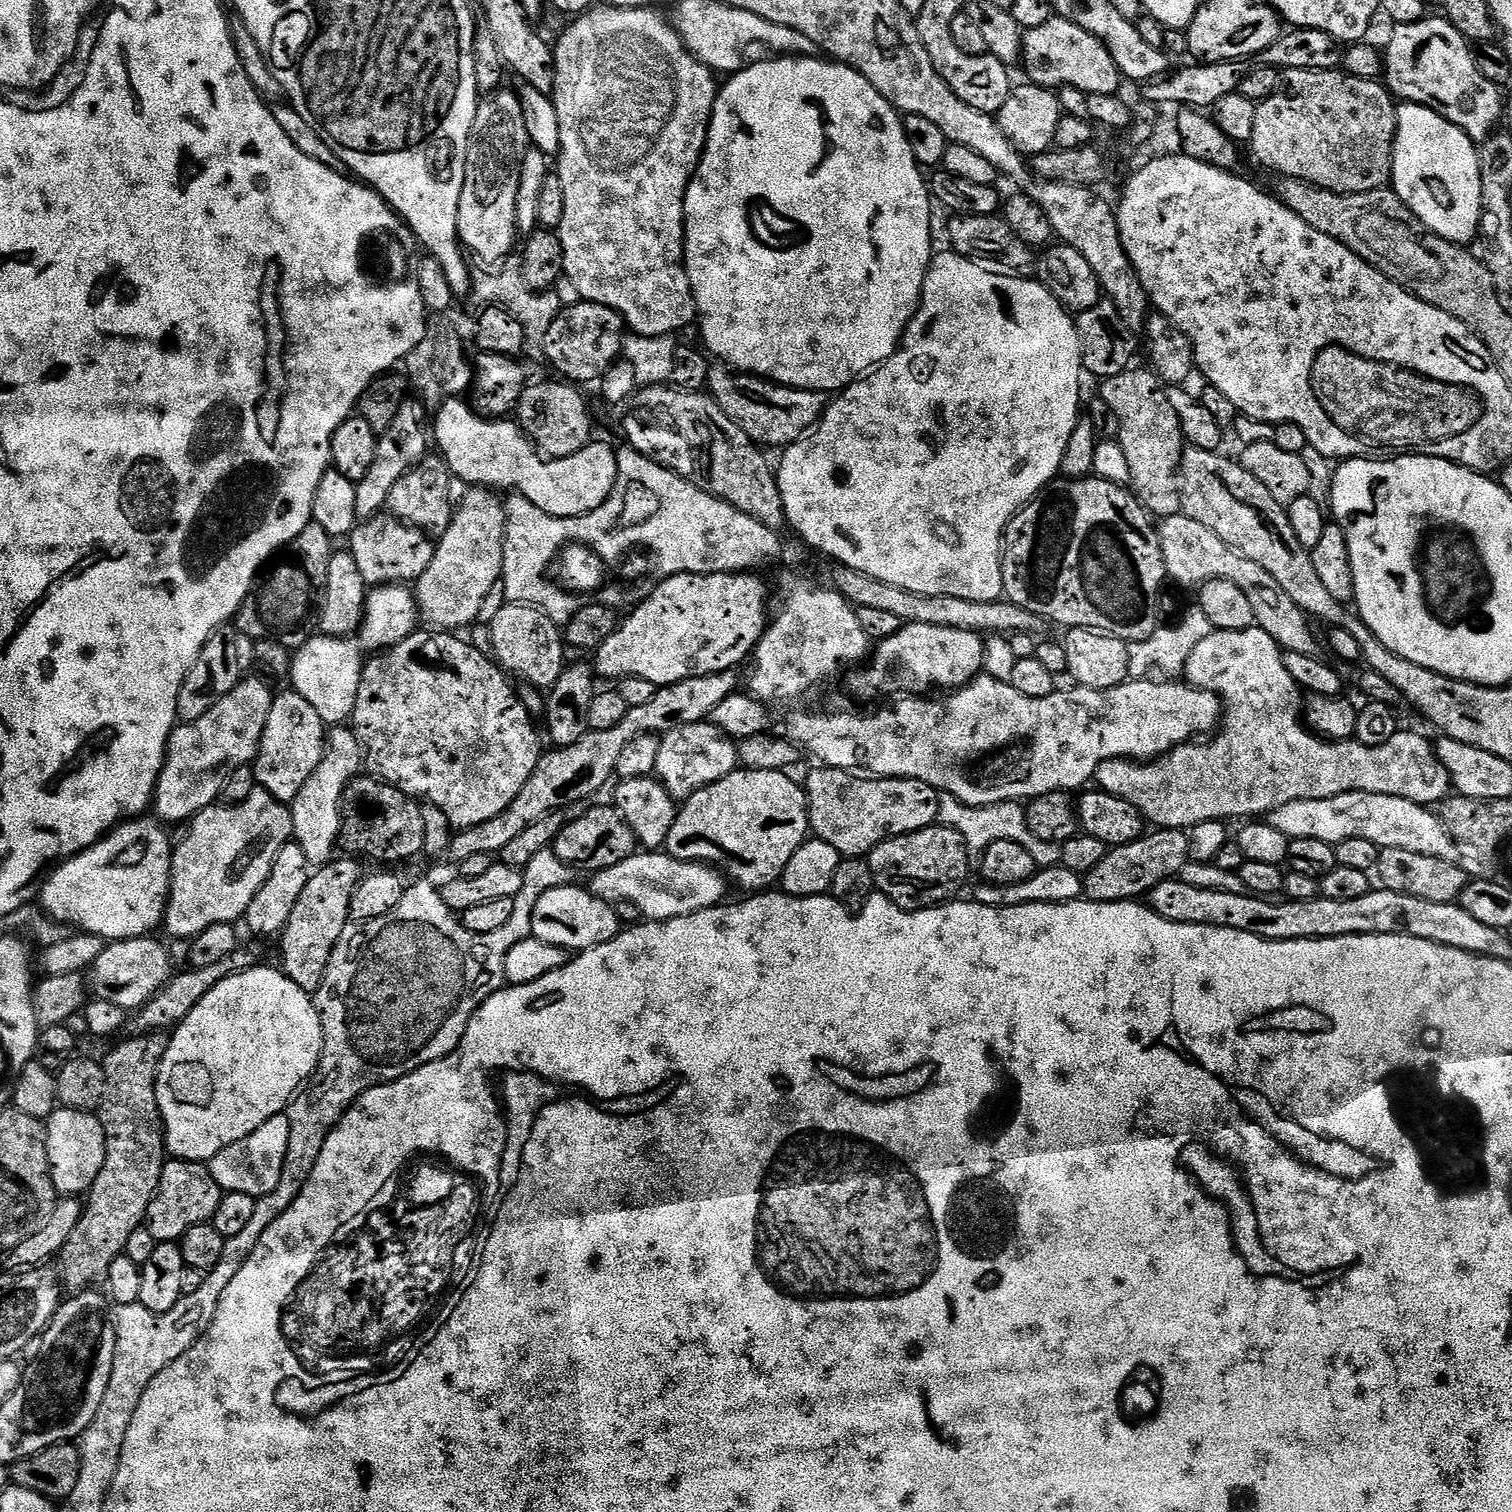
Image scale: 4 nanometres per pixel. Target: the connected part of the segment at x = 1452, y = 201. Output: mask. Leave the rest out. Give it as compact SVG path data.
M1407 102L1397 107L1390 188L1397 201L1405 204L1432 235L1461 246L1477 239L1482 211L1479 151L1465 132L1434 110Z

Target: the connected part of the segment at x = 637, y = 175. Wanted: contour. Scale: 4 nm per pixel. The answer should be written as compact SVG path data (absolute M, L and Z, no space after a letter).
M593 6L580 13L557 40L554 40L552 61L556 67L554 90L551 99L558 114L561 130L561 146L558 161L554 164L554 175L562 182L562 195L565 209L558 235L562 242L564 255L564 276L572 283L581 301L601 304L624 317L624 323L637 336L670 336L680 334L688 323L697 319L696 299L683 266L684 258L684 195L690 186L696 167L704 153L708 141L708 123L712 117L712 107L716 101L718 80L712 69L694 58L685 48L675 27L668 24L654 10L647 8L609 8Z

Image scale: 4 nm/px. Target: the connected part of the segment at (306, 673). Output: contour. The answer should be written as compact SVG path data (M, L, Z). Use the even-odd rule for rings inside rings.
M313 635L300 648L295 649L292 657L290 673L291 687L324 719L325 725L340 726L351 717L354 702L358 698L360 676L364 672L365 657L362 645L356 638L341 638L338 636Z

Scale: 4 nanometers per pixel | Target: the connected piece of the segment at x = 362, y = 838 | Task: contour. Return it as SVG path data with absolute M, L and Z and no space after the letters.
M361 774L357 776L355 780L351 780L351 782L346 786L346 790L340 799L340 833L338 844L341 849L345 848L345 850L348 851L345 853L355 854L360 858L369 856L372 860L381 860L381 862L384 863L381 865L384 866L396 866L392 864L400 864L403 860L412 860L416 855L419 857L424 851L424 839L422 838L422 807L415 799L413 799L413 797L408 795L405 789L398 788L394 784L386 784L383 780L373 778L371 775Z

